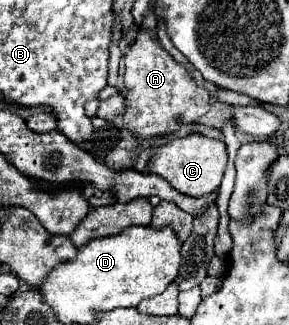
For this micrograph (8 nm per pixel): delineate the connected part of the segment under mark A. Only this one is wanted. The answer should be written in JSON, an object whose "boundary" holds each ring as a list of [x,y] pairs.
{"boundary":[[[139,33],[137,41],[125,53],[125,89],[127,109],[123,113],[123,125],[139,141],[171,135],[183,125],[199,121],[211,107],[209,93],[147,33]]]}

